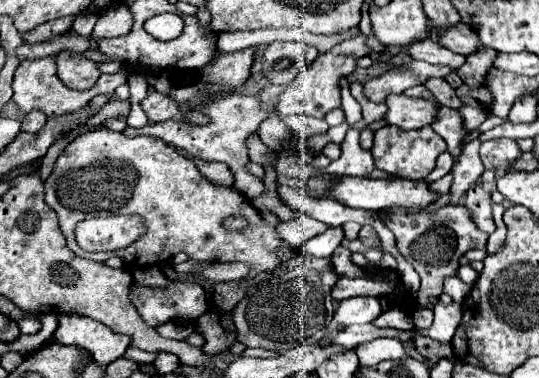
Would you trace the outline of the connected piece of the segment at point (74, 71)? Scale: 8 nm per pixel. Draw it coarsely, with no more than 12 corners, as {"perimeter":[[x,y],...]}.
{"perimeter":[[63,50],[53,58],[59,80],[89,90],[101,76],[97,62]]}

